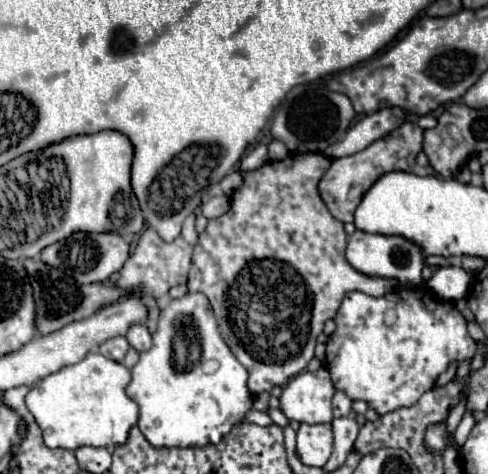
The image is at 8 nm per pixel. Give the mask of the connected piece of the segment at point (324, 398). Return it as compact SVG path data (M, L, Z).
M320 368L318 372L302 372L296 374L280 396L280 410L288 420L306 422L306 424L322 424L332 422L332 396L334 384L330 374Z

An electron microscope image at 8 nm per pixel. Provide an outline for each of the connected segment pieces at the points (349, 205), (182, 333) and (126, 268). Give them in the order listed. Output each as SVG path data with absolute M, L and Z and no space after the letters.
M404 122L398 130L390 132L386 138L380 138L372 142L366 150L360 150L358 154L346 156L346 158L336 158L332 160L330 168L322 176L318 184L320 198L328 206L330 214L340 220L340 222L352 222L354 220L354 210L360 204L362 196L366 190L378 180L380 174L386 174L390 170L404 170L410 172L416 164L416 154L422 150L422 128L416 126L414 122Z
M186 294L178 300L172 300L160 312L158 330L152 336L152 348L142 352L138 364L132 368L132 382L128 384L126 394L138 404L138 428L152 446L200 448L206 444L218 444L222 436L228 434L236 422L242 420L244 412L252 408L252 396L248 392L246 378L246 368L234 358L218 332L218 324L208 298L204 294Z
M186 218L186 222L182 224L182 232L174 242L164 242L156 230L146 228L134 248L134 252L130 252L126 264L120 270L120 276L116 280L116 286L120 290L134 290L134 288L142 288L144 294L154 296L156 300L164 298L168 294L168 290L172 286L178 284L186 284L188 280L188 270L190 270L190 258L192 258L192 250L198 242L198 234L194 228L194 220L190 222Z

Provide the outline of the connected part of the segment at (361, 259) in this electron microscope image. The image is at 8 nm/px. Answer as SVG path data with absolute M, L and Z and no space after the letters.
M356 230L352 236L348 236L346 258L362 274L394 278L394 280L400 280L408 288L422 284L420 270L424 268L426 258L422 254L422 248L404 236L382 236L382 234L368 234L368 232Z

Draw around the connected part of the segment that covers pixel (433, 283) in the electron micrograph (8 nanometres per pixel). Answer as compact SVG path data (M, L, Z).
M442 266L434 272L434 276L428 280L428 286L446 302L456 302L460 298L466 298L470 290L472 276L460 268L460 266Z

